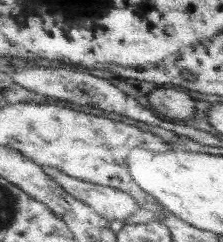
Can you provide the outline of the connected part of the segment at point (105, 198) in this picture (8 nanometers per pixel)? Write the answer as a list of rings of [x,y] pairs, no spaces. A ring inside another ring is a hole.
[[[45,166],[44,170],[59,185],[64,186],[69,193],[90,205],[107,221],[122,221],[124,223],[129,215],[133,215],[135,211],[139,211],[139,208],[141,208],[138,201],[123,189],[83,181],[53,167]]]

